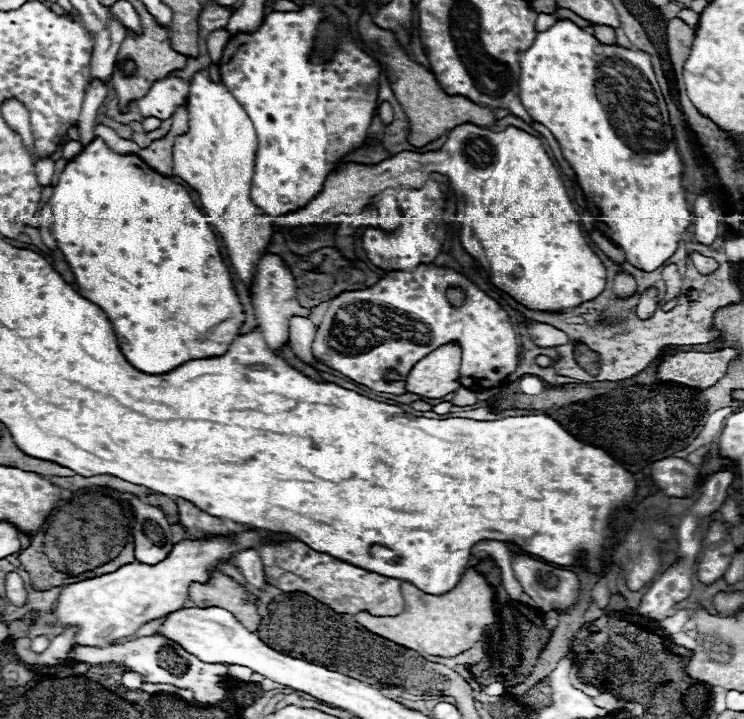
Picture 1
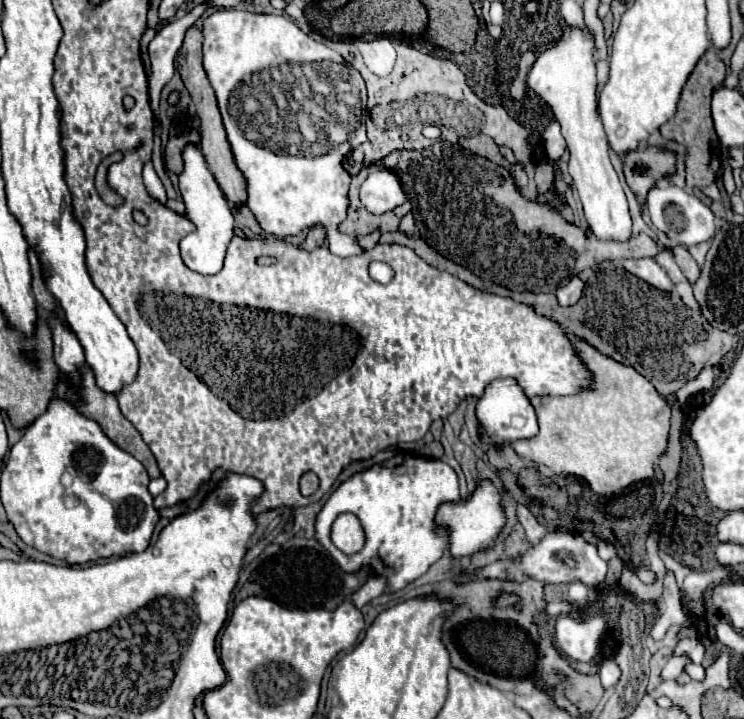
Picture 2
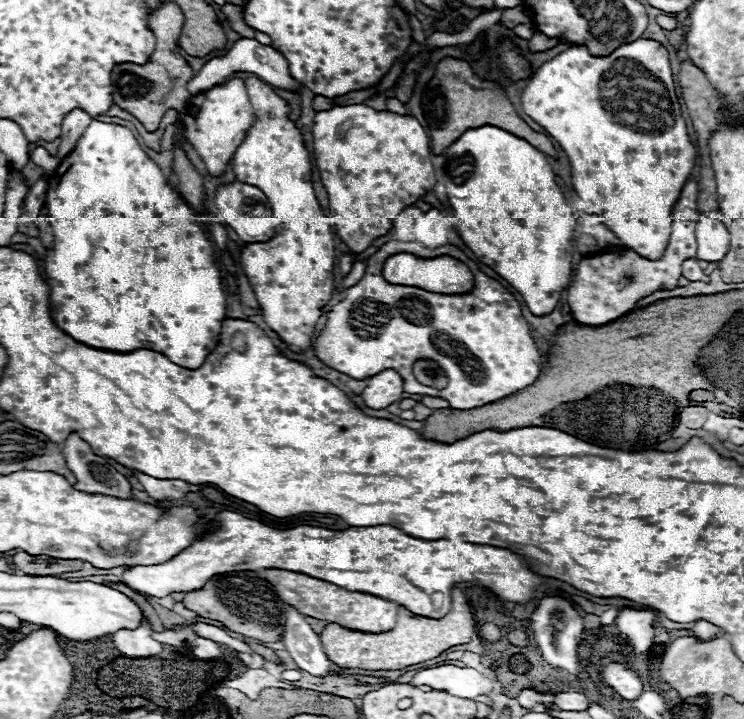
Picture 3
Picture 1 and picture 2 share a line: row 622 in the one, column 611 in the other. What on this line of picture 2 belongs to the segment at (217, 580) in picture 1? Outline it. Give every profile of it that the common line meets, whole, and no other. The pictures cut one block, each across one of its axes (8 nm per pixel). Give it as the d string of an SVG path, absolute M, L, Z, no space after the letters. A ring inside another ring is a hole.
M436 142L424 150L394 150L376 162L378 168L392 170L412 204L416 234L444 258L472 270L484 280L492 280L514 292L554 292L582 270L616 258L652 258L658 248L646 234L632 236L628 242L602 242L594 234L584 234L582 228L568 224L558 210L548 204L528 202L514 184L510 172L490 160L470 154L464 148L454 148L450 142Z

